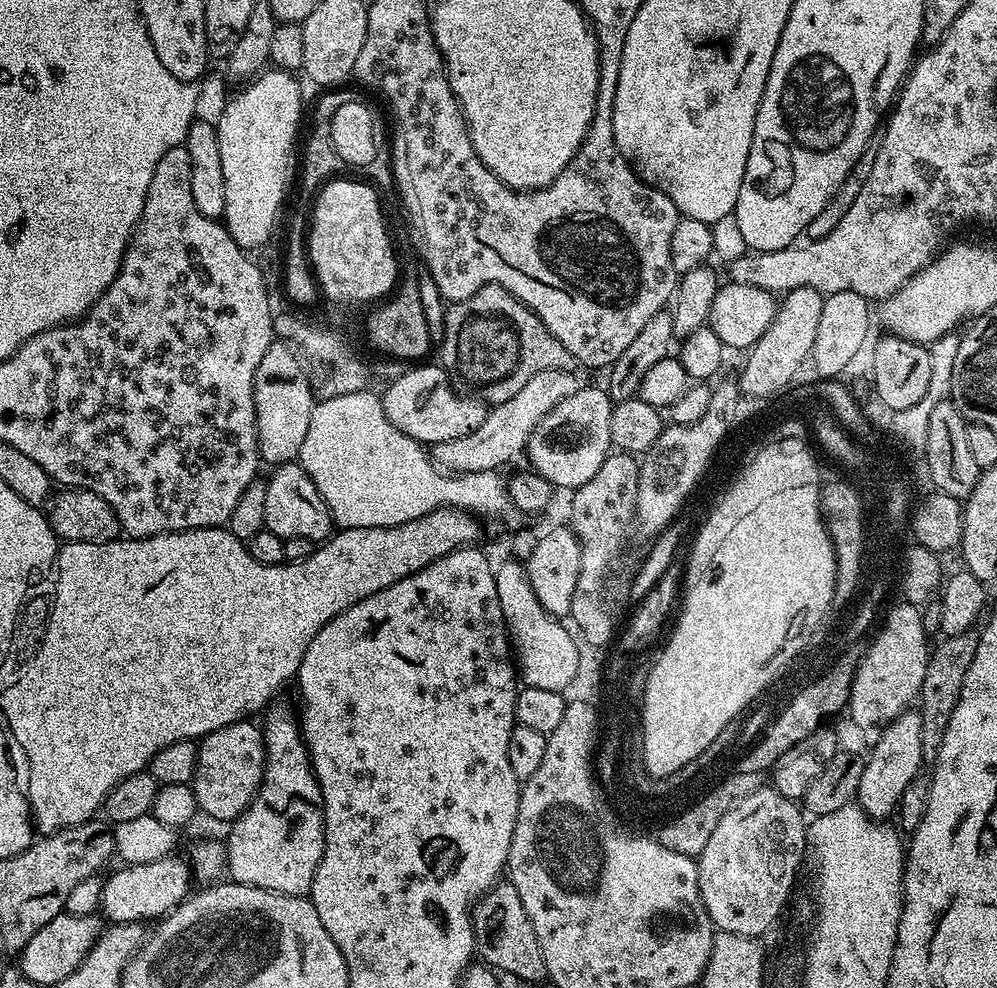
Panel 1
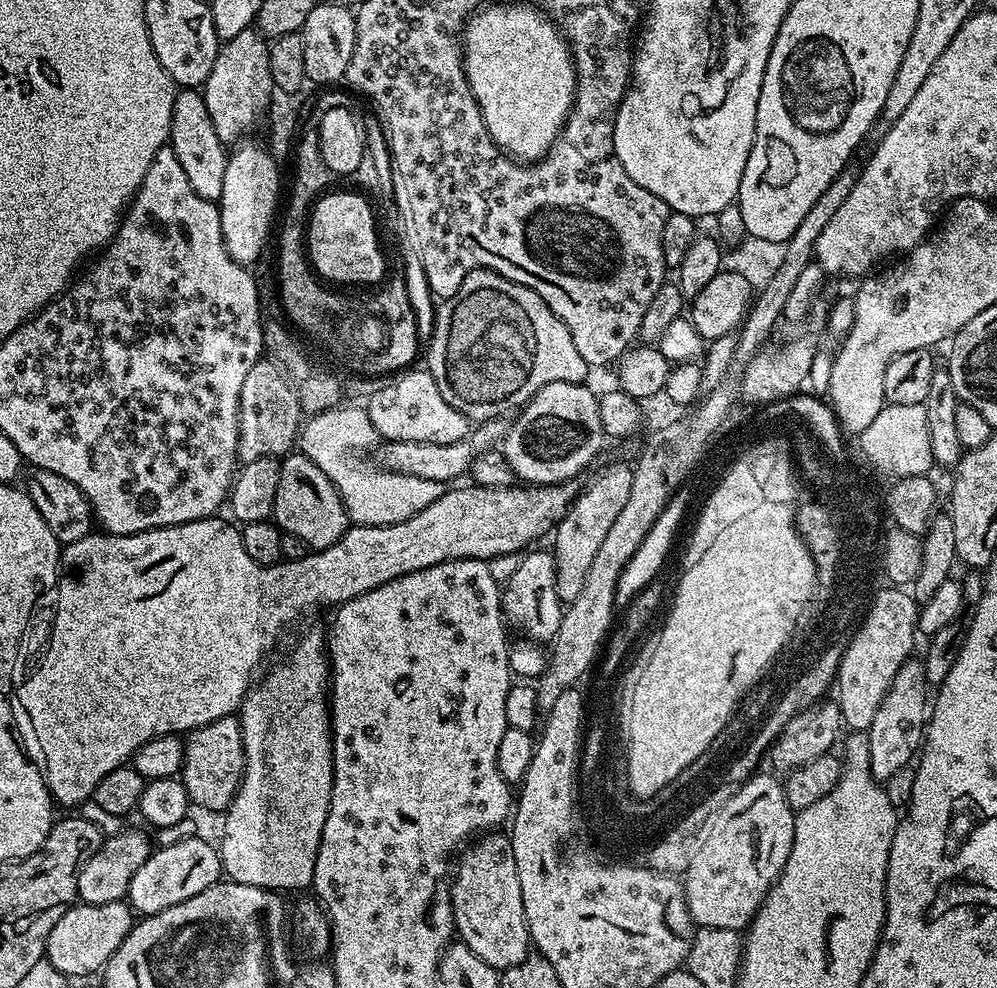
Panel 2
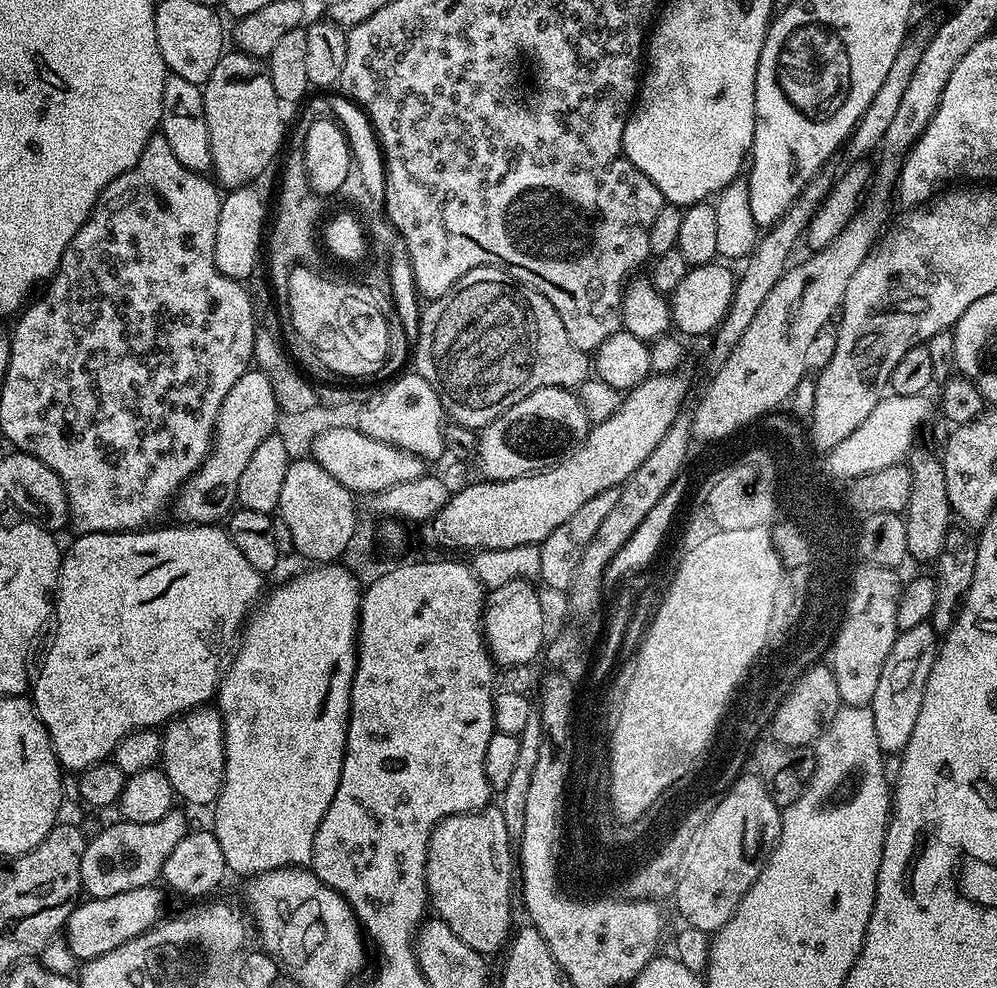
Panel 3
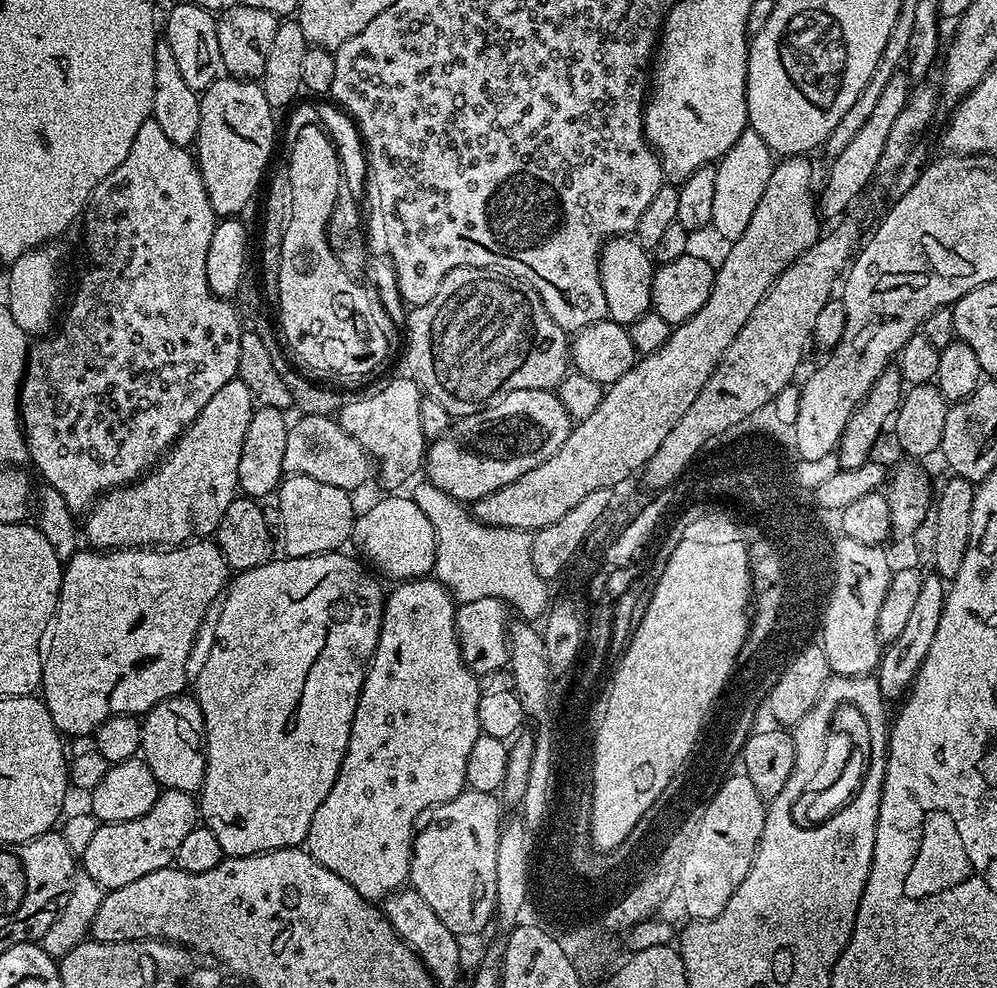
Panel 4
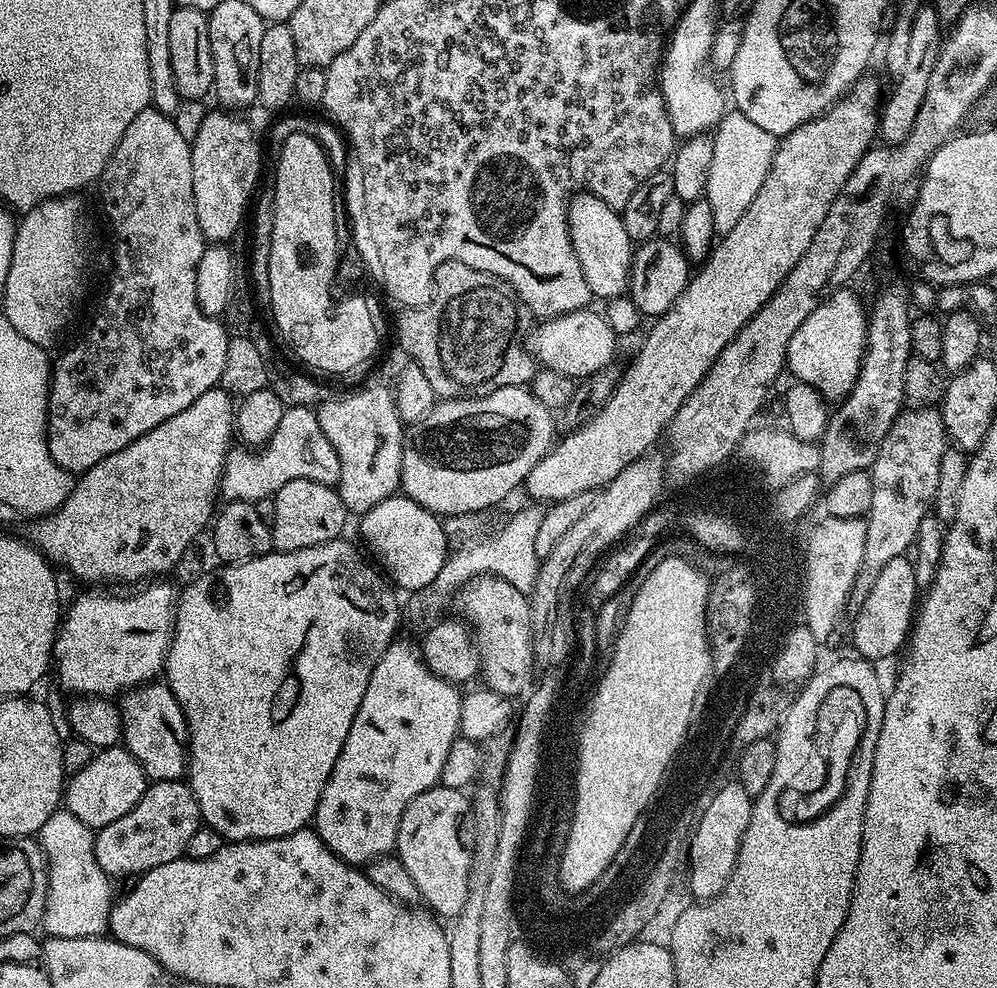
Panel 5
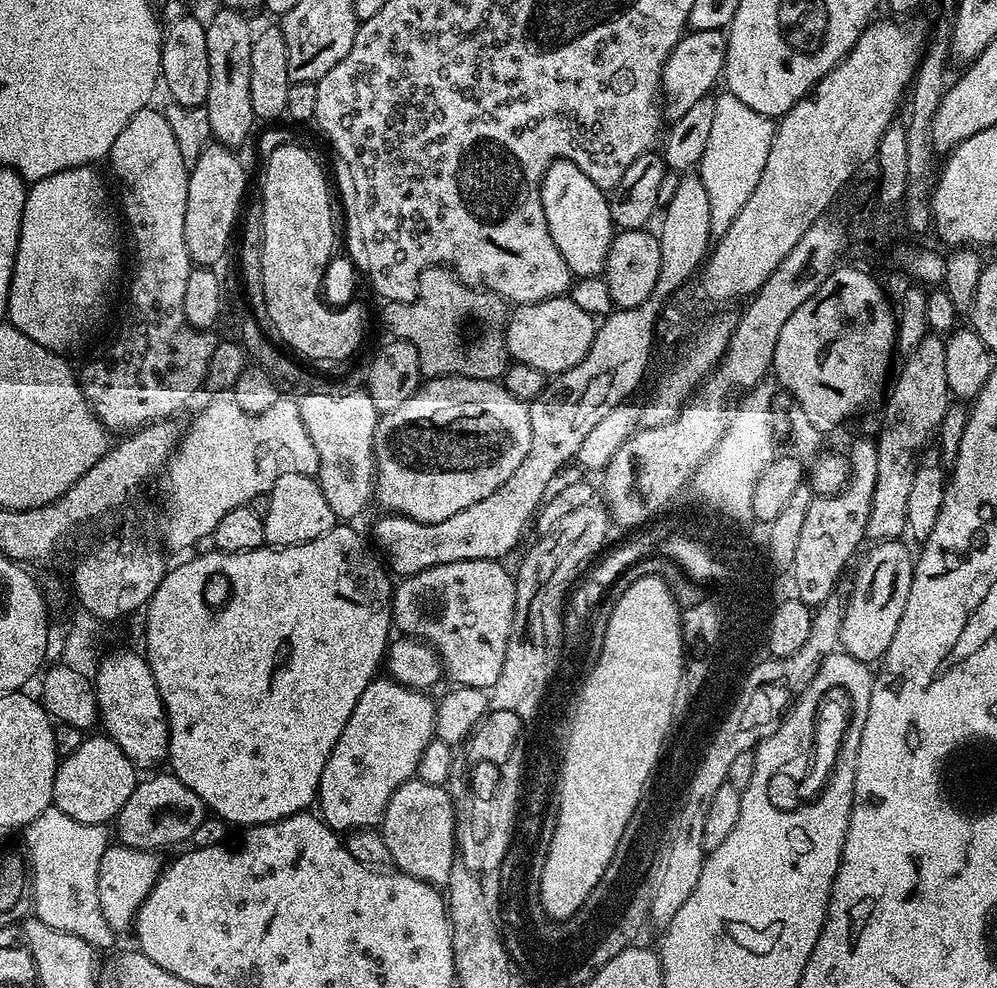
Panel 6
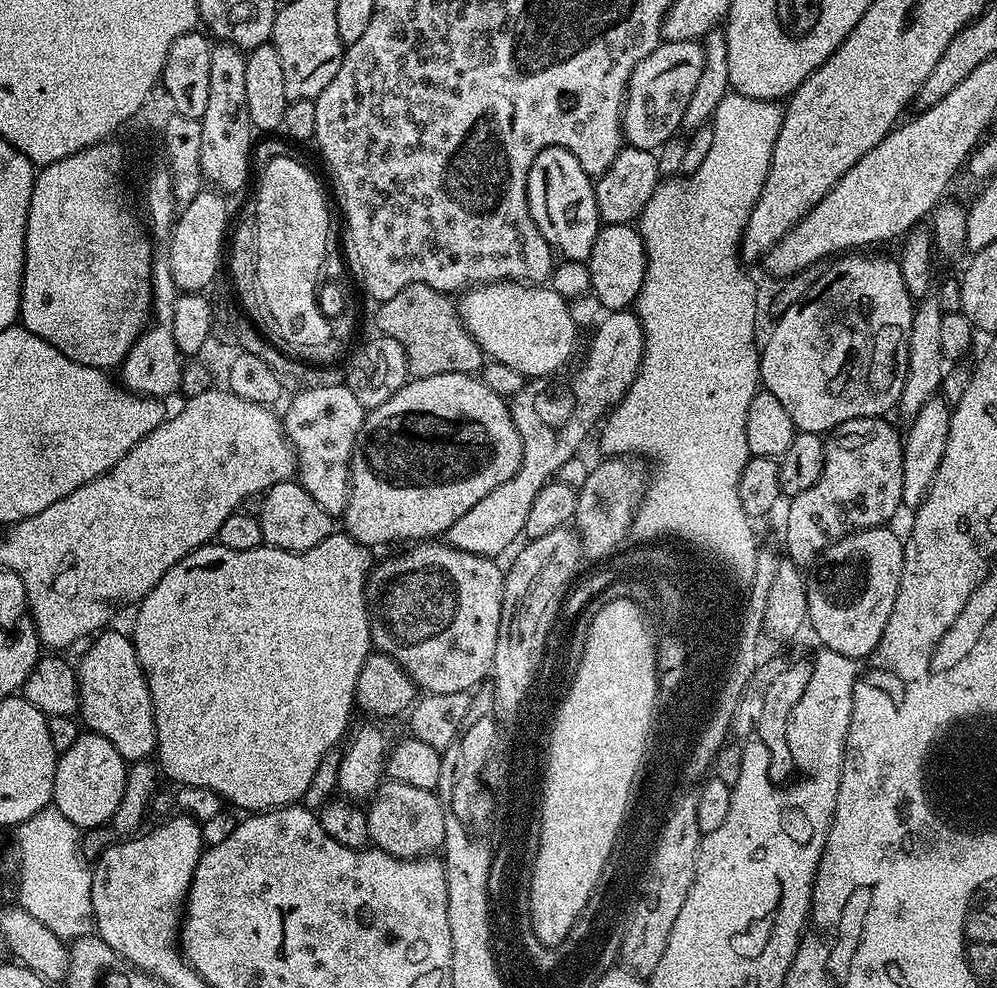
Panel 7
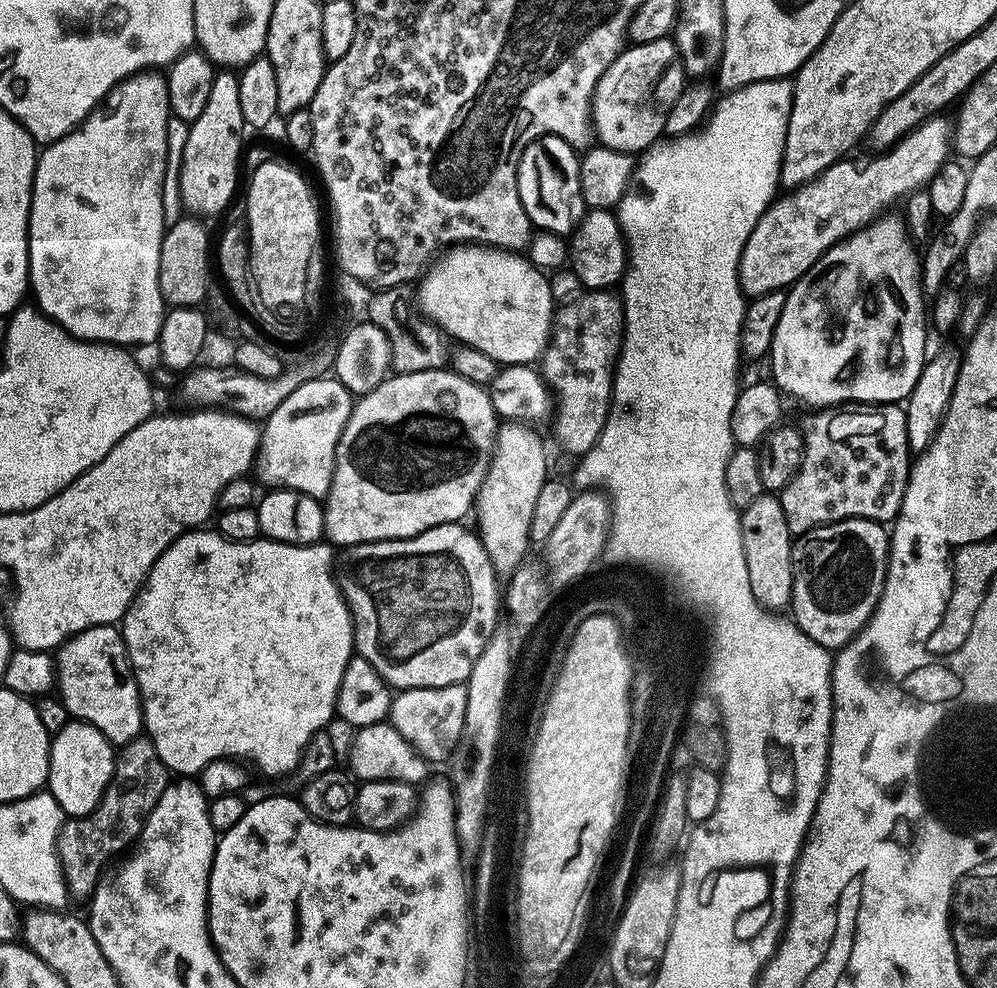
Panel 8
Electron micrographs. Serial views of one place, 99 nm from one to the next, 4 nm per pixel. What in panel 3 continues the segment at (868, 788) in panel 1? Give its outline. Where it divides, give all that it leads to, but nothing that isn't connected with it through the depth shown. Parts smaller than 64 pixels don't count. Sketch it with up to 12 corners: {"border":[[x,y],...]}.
{"border":[[931,623],[900,632],[870,705],[881,752],[903,753],[930,678]]}

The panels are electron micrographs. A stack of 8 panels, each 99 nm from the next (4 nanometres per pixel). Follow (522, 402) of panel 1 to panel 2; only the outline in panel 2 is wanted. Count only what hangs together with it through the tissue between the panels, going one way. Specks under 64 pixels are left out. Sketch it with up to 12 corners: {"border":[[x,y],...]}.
{"border":[[503,419],[477,423],[466,438],[381,443],[390,472],[447,485],[480,452],[503,441]]}

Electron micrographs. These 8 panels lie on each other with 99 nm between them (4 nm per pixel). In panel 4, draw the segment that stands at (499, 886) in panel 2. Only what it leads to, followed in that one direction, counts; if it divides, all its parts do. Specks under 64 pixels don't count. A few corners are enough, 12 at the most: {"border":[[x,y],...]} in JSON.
{"border":[[465,787],[412,837],[410,886],[457,937],[496,915],[493,793]]}

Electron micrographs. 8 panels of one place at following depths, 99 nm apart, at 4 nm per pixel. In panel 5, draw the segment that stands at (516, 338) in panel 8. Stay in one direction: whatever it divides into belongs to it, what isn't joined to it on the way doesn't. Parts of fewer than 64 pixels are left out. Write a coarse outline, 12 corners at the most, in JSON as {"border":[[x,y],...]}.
{"border":[[580,308],[545,319],[530,351],[543,367],[591,378],[618,337],[607,315]]}

